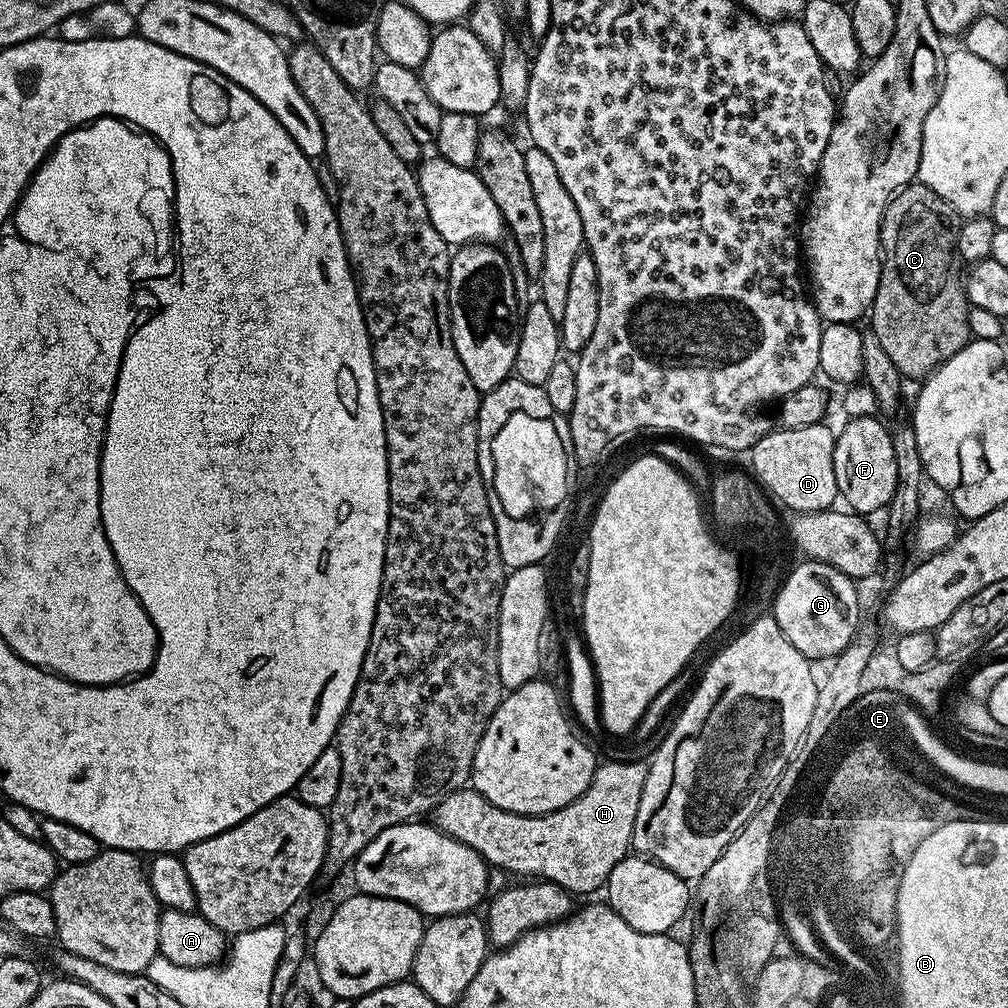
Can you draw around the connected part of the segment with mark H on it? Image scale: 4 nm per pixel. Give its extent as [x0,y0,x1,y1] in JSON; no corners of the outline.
[434,760,648,894]

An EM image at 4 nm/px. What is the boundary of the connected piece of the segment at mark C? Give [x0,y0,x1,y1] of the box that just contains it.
[870,182,968,381]

